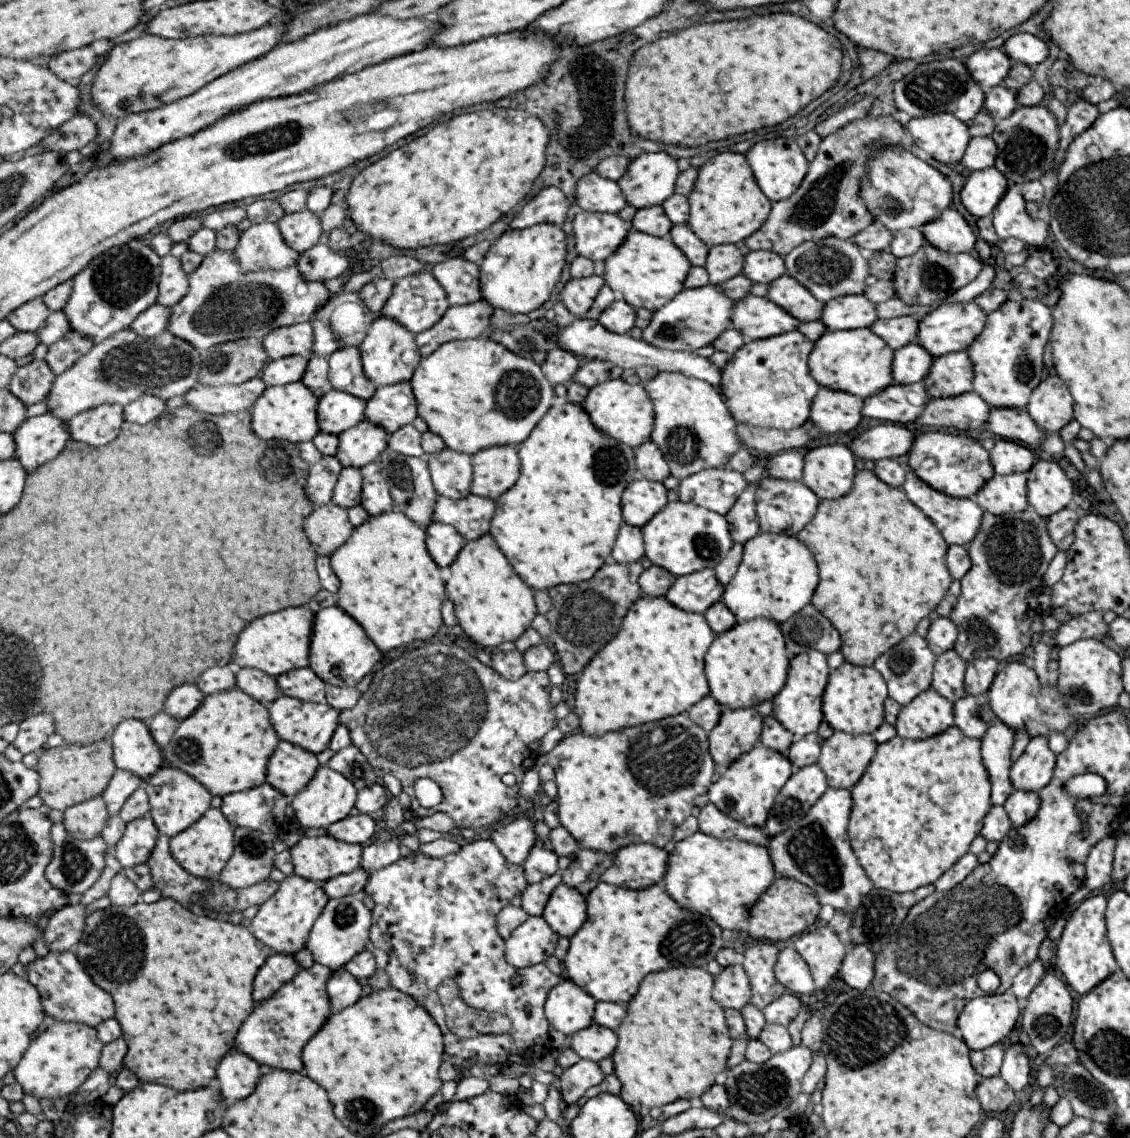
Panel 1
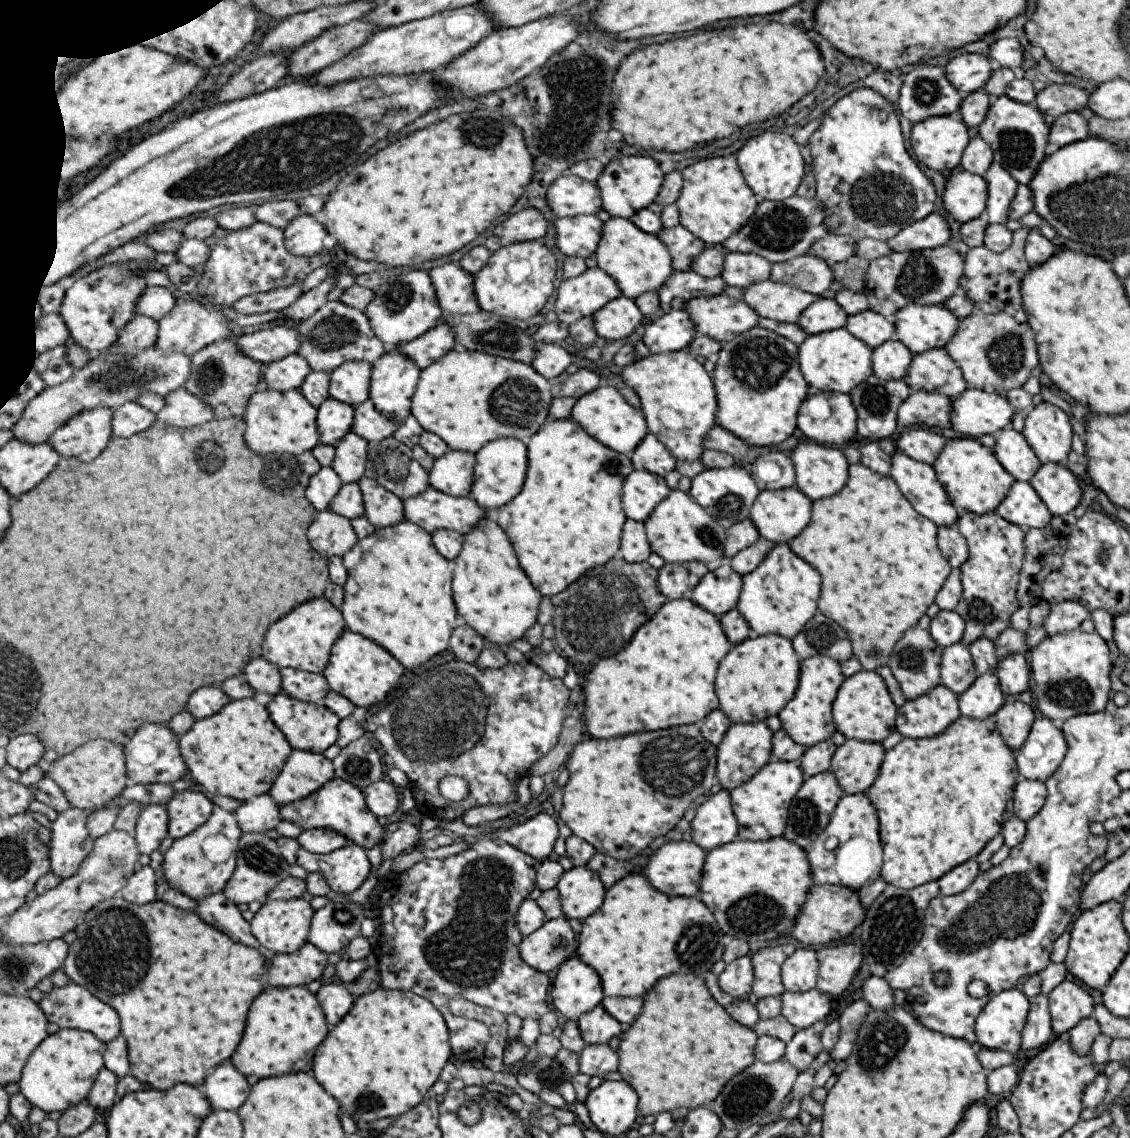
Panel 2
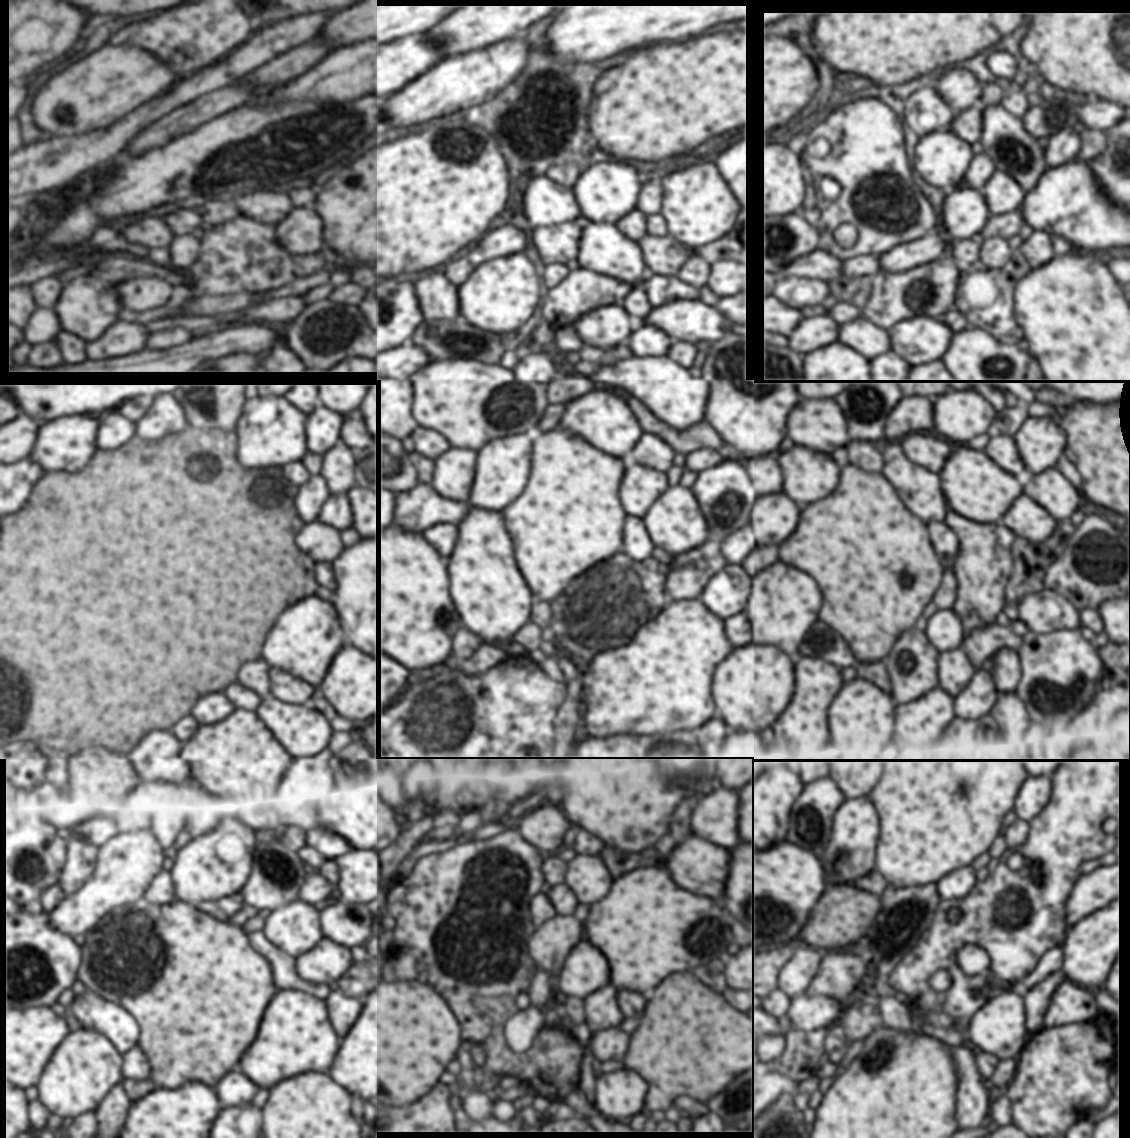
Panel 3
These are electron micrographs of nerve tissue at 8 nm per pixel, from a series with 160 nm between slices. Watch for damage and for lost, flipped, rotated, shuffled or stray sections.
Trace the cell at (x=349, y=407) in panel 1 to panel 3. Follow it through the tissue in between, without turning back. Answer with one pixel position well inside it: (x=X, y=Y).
(x=325, y=427)

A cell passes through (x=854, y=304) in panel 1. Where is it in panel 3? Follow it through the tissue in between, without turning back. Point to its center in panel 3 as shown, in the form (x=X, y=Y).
(x=812, y=333)

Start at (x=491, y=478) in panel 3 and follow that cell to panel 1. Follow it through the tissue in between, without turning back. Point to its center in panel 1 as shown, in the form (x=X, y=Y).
(x=496, y=470)

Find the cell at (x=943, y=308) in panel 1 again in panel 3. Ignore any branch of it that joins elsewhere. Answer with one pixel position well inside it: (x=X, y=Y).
(x=919, y=340)

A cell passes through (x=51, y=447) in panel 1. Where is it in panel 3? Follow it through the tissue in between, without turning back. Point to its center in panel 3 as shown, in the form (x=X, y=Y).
(x=8, y=488)

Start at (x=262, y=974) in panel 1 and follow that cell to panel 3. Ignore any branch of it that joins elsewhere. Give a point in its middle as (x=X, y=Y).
(x=331, y=960)

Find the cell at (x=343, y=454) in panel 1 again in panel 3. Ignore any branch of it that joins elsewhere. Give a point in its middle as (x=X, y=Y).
(x=341, y=468)

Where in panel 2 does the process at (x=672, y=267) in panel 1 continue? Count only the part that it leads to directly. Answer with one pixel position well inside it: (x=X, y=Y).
(x=641, y=262)

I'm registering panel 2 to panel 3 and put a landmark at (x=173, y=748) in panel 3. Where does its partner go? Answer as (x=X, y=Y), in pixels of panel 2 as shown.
(x=181, y=742)

